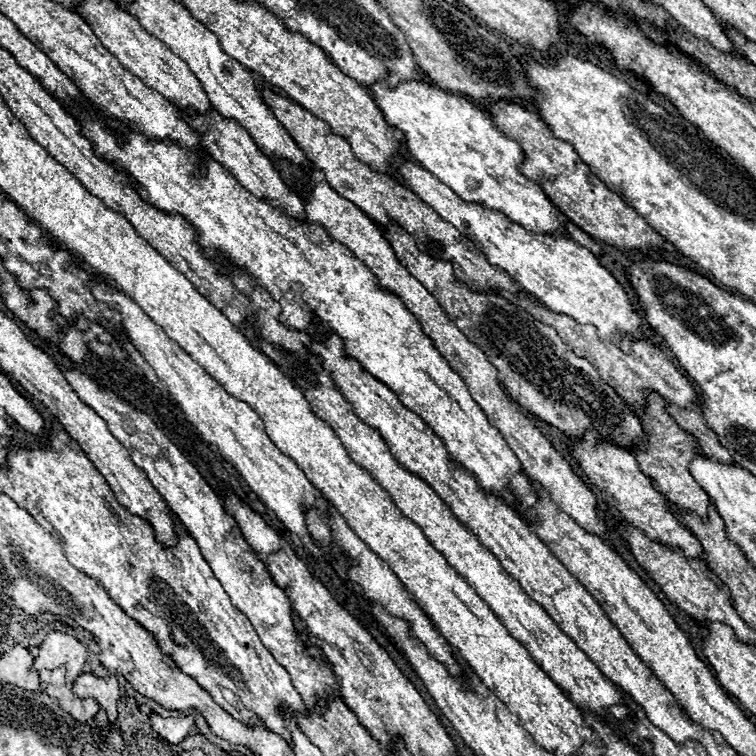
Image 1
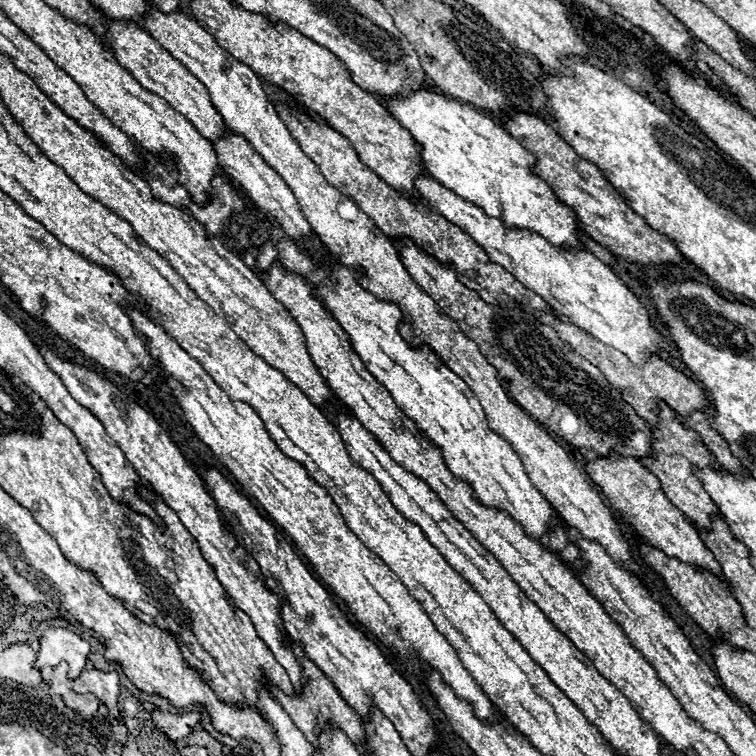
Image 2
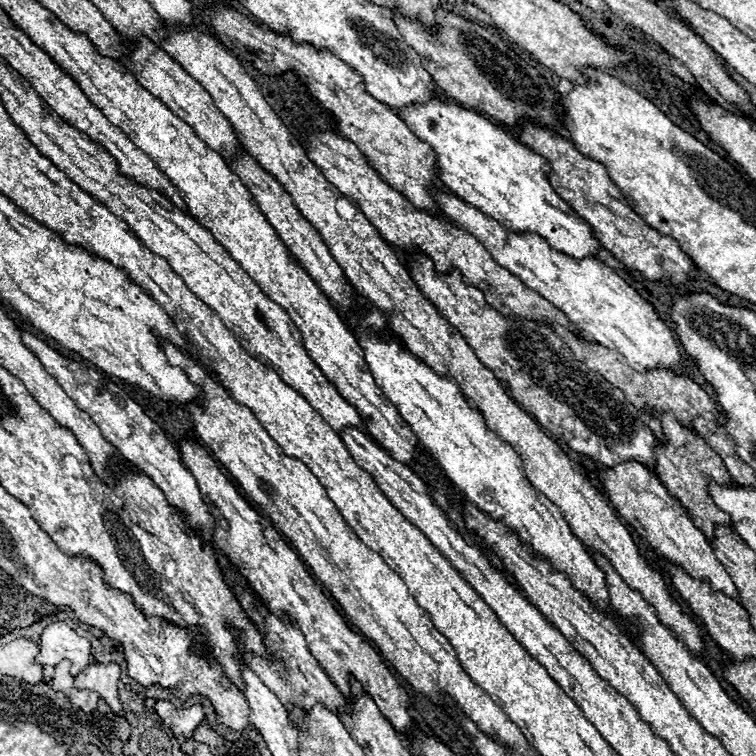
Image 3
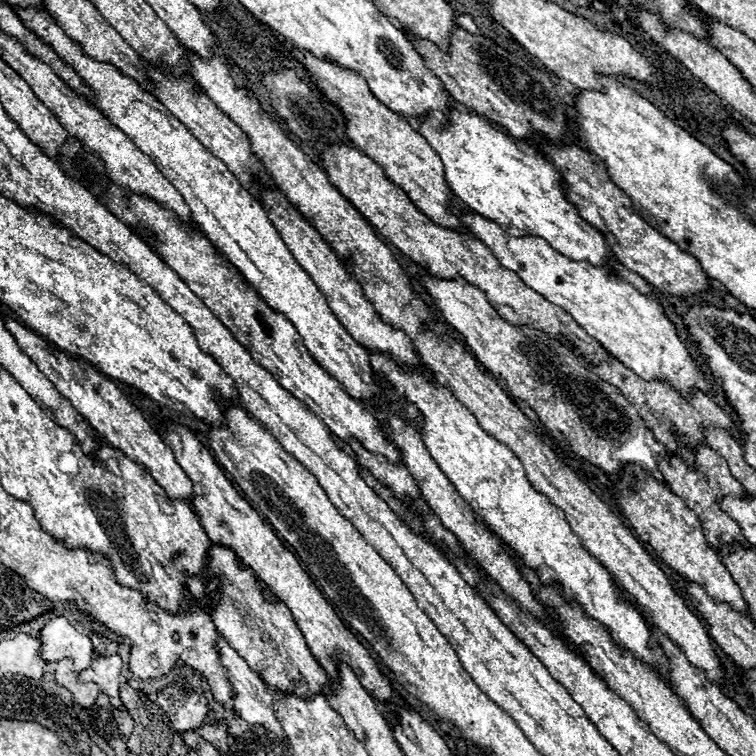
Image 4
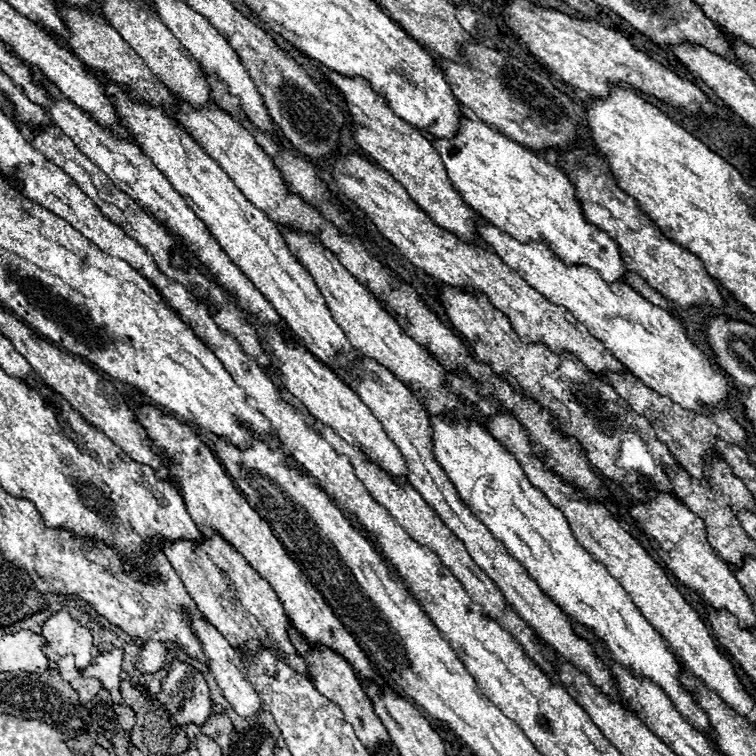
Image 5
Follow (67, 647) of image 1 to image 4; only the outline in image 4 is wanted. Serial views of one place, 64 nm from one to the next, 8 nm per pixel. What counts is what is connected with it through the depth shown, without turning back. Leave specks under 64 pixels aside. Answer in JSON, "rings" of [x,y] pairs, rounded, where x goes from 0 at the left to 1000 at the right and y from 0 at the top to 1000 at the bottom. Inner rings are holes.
{"rings":[[[85,815],[69,817],[53,836],[53,868],[61,876],[79,876],[82,870],[95,870],[101,892],[116,884],[122,876],[122,849],[116,841],[106,839]]]}

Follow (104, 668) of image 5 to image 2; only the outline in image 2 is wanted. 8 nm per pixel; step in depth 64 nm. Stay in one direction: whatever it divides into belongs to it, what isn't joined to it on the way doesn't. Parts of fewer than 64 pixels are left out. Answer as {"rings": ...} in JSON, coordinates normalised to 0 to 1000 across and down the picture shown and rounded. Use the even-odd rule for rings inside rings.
{"rings":[[[127,884],[111,886],[101,899],[95,899],[95,913],[101,915],[124,915],[135,931],[140,931],[143,944],[148,950],[159,947],[156,939],[156,918],[159,918],[159,902],[156,889],[132,889]]]}

